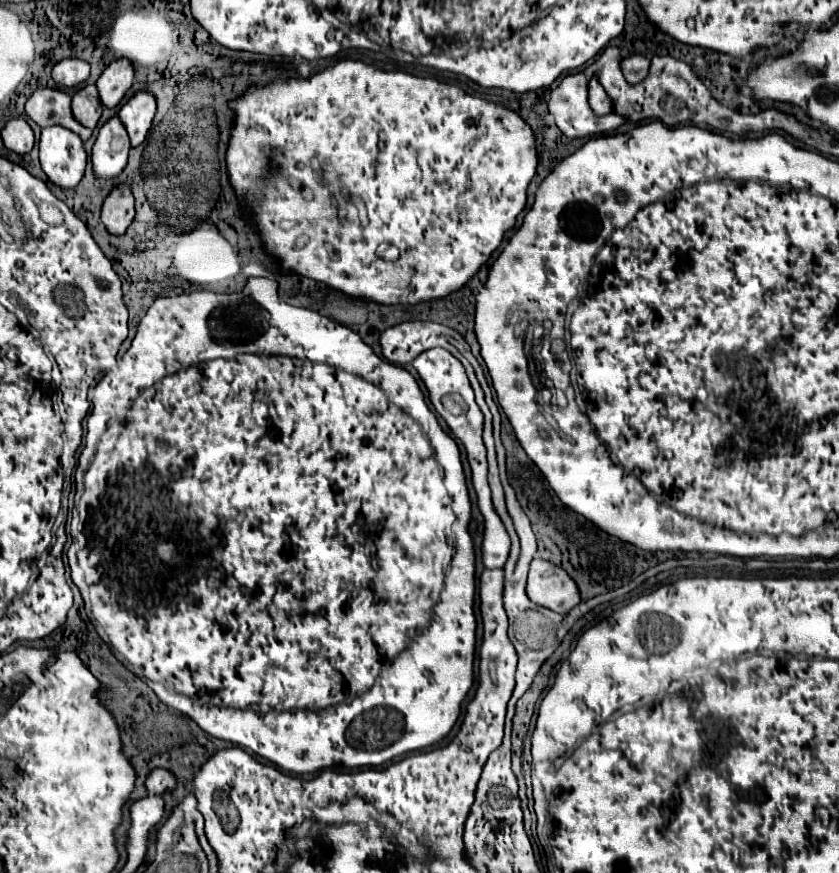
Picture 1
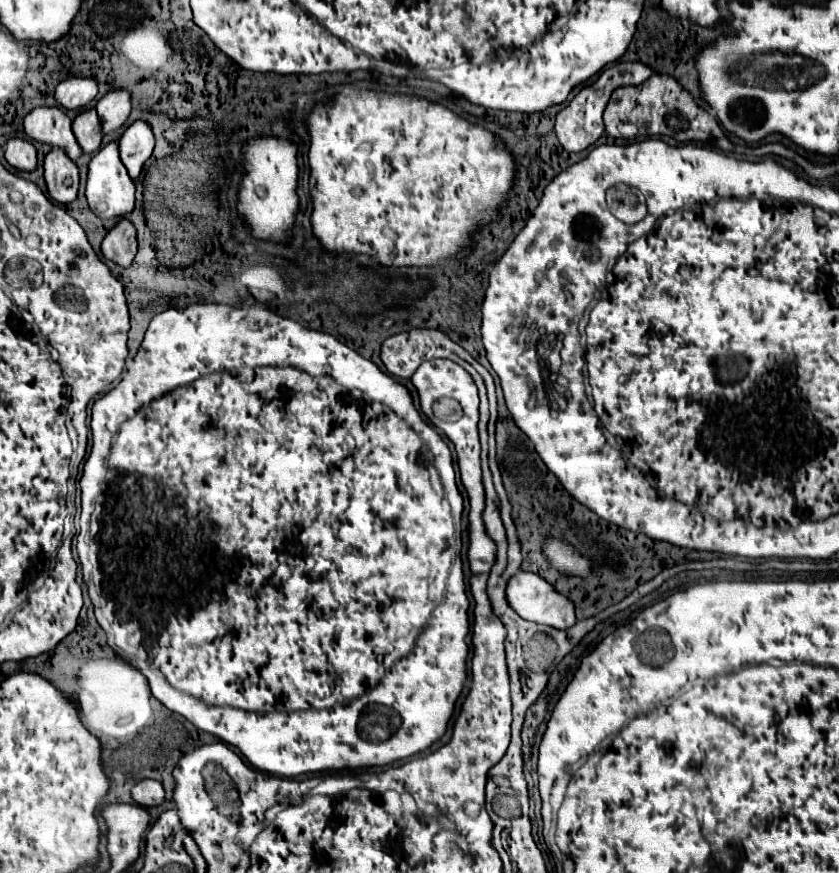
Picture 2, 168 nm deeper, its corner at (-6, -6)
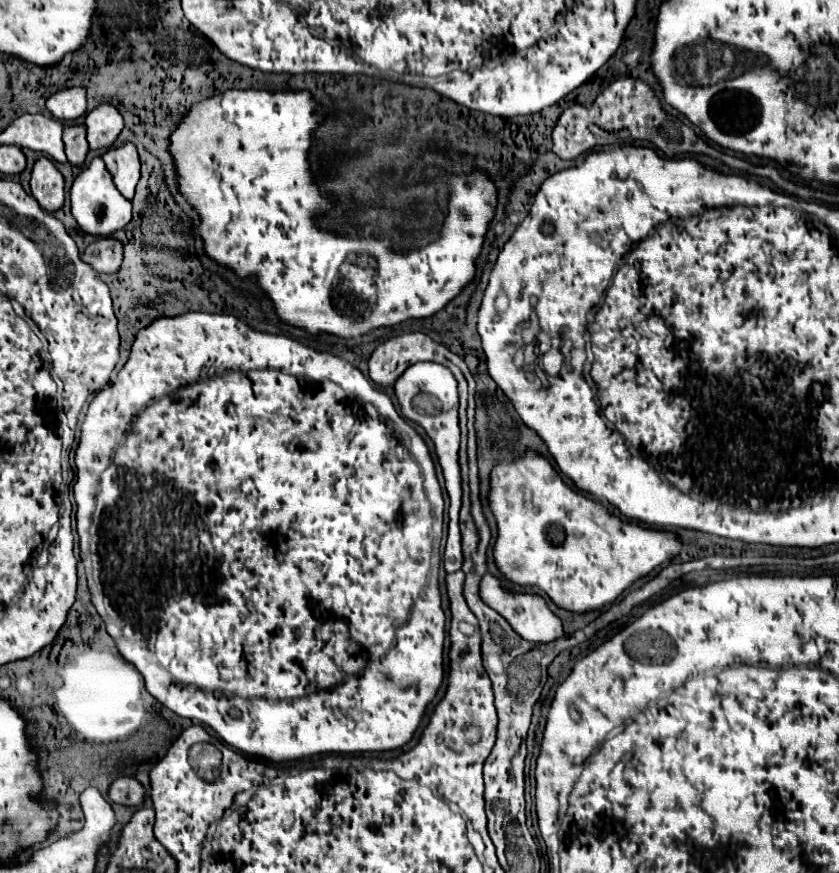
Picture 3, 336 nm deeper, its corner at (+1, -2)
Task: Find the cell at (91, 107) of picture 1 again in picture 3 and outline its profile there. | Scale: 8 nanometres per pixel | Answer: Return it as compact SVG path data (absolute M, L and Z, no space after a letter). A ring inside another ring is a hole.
M68 125L64 127L64 145L66 155L72 165L82 165L88 153L88 141L86 141L86 125Z

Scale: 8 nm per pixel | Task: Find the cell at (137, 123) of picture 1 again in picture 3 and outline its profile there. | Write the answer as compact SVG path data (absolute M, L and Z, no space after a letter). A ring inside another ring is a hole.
M126 143L124 147L112 147L102 155L108 171L112 173L114 185L126 197L134 197L134 187L140 179L140 157L134 143Z

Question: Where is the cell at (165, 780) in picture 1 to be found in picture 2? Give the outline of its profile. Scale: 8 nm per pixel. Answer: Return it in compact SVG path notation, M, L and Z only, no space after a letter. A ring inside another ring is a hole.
M143 779L139 781L133 789L131 789L131 797L135 799L137 805L141 807L155 807L161 805L165 799L165 791L163 785L159 781L153 779Z

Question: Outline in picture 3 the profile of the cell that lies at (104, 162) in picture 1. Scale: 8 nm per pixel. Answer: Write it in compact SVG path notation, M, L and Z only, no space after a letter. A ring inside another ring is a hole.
M94 157L92 163L74 179L74 185L70 191L70 201L72 201L72 215L84 233L108 237L114 231L122 229L132 219L130 201L124 199L124 195L120 195L120 191L112 183L106 163L100 157Z

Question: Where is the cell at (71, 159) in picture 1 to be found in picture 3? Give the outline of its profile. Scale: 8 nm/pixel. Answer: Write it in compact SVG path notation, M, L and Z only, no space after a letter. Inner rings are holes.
M40 157L34 163L30 189L34 199L46 211L56 211L64 205L64 177L56 169L56 165L46 157Z

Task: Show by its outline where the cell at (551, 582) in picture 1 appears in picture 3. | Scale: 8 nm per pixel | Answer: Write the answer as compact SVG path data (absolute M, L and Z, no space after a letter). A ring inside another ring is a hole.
M486 573L482 583L480 583L480 597L492 607L496 609L510 625L512 629L528 639L528 641L540 641L540 643L548 643L548 641L554 641L558 639L560 635L564 635L564 629L562 629L562 621L558 615L554 615L546 603L544 597L536 595L536 593L514 593L510 591L504 581L492 573Z

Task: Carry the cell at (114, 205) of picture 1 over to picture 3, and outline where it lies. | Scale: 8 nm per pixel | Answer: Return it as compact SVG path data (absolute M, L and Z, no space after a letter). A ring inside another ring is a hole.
M100 237L86 247L82 261L92 265L94 271L100 275L116 273L122 265L122 253L124 253L122 241L118 241L114 237Z

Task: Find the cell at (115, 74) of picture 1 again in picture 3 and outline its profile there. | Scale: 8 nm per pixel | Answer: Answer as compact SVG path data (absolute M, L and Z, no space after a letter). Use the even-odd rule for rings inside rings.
M100 103L86 113L86 127L90 149L108 149L114 145L118 133L124 127L124 121L112 103Z

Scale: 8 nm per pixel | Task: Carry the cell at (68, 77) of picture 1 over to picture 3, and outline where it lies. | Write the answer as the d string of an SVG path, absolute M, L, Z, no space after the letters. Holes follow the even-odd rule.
M68 87L62 91L56 91L46 99L48 111L56 119L76 119L86 113L86 89L84 87Z

